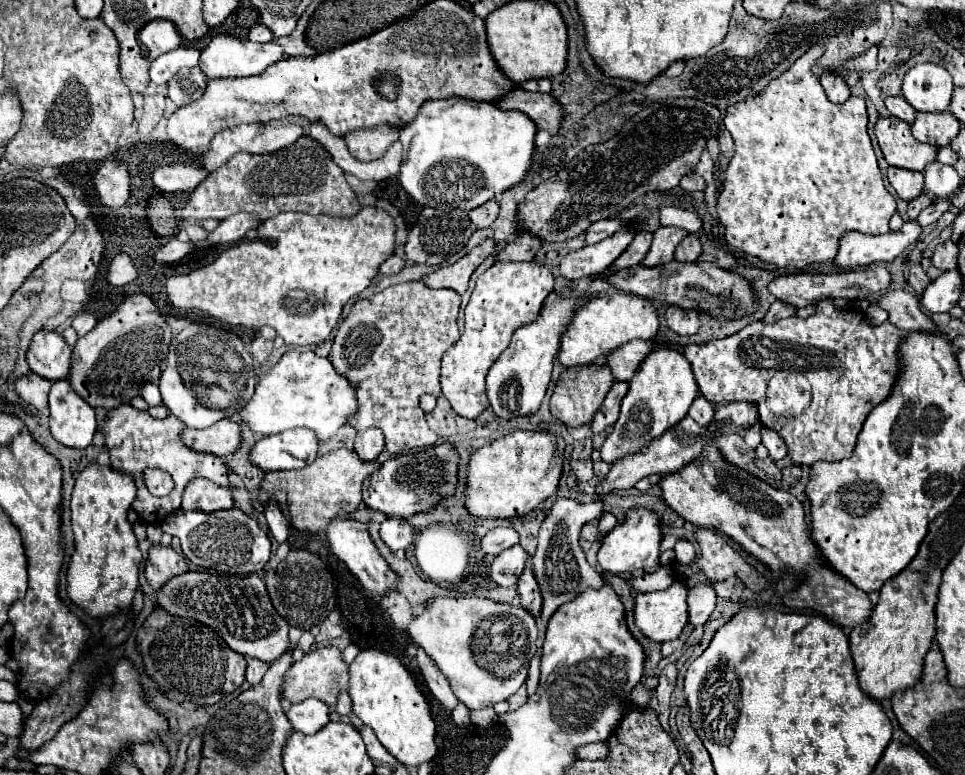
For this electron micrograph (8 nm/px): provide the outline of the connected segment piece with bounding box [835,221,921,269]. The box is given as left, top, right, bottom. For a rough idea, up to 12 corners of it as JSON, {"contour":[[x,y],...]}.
{"contour":[[921,225],[875,237],[847,231],[835,265],[861,269],[889,263],[915,243]]}

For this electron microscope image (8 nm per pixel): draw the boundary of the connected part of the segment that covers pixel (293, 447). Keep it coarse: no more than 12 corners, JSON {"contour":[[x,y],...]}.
{"contour":[[311,429],[261,437],[251,461],[263,471],[303,469],[317,459]]}

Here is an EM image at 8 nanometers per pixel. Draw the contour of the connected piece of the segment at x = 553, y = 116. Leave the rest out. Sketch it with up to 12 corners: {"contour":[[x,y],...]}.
{"contour":[[515,87],[497,107],[529,115],[557,135],[563,105],[551,93]]}

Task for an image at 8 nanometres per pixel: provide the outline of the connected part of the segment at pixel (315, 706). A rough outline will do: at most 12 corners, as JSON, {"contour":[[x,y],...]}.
{"contour":[[305,699],[287,711],[295,731],[313,735],[329,723],[329,707]]}

